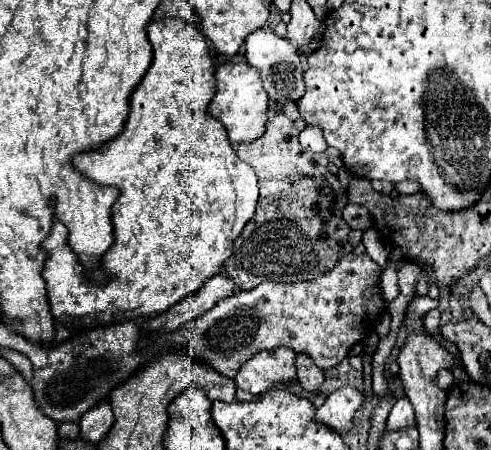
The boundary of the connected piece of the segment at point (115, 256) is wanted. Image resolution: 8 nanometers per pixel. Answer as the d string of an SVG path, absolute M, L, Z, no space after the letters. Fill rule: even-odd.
M162 19L148 25L148 39L152 45L152 63L128 99L128 119L122 131L96 151L88 149L72 159L82 177L120 191L112 205L114 243L102 255L98 265L110 275L108 283L96 285L90 281L86 275L88 269L84 269L84 263L68 245L66 227L58 219L42 241L42 249L46 251L42 277L46 281L50 313L56 321L66 326L71 324L81 331L140 317L154 317L194 295L232 255L234 241L252 219L258 203L256 173L250 165L238 159L236 151L230 147L224 125L212 119L206 109L216 93L216 81L214 63L202 33L182 19ZM81 318L89 320L91 326L77 326Z

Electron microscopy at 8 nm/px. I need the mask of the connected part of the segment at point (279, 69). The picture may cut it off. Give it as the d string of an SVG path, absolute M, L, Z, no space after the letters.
M258 29L258 31L250 33L246 37L246 59L252 67L256 67L260 71L262 83L274 103L296 101L296 99L300 99L300 93L304 93L304 81L302 81L304 59L300 59L296 55L296 51L292 51L292 45L286 39L278 37L276 33L266 31L266 29Z

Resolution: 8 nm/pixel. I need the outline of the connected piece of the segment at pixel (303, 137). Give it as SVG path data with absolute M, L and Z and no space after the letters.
M306 127L302 133L300 133L300 143L310 149L310 151L324 151L326 149L326 143L324 143L324 137L320 135L318 129L312 129L312 127Z

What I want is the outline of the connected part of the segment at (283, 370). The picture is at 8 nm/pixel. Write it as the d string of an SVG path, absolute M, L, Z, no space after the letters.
M288 347L260 351L240 367L234 381L238 389L248 391L254 397L272 387L286 387L296 383L296 351Z

